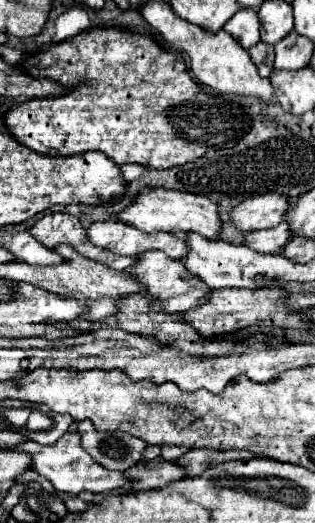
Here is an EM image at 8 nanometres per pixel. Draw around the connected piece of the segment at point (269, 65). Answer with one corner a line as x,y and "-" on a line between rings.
259,42
257,46
253,46
249,50
249,54
251,54
251,58
253,58
259,74
265,76
265,78
269,78
271,72
273,72
273,46

